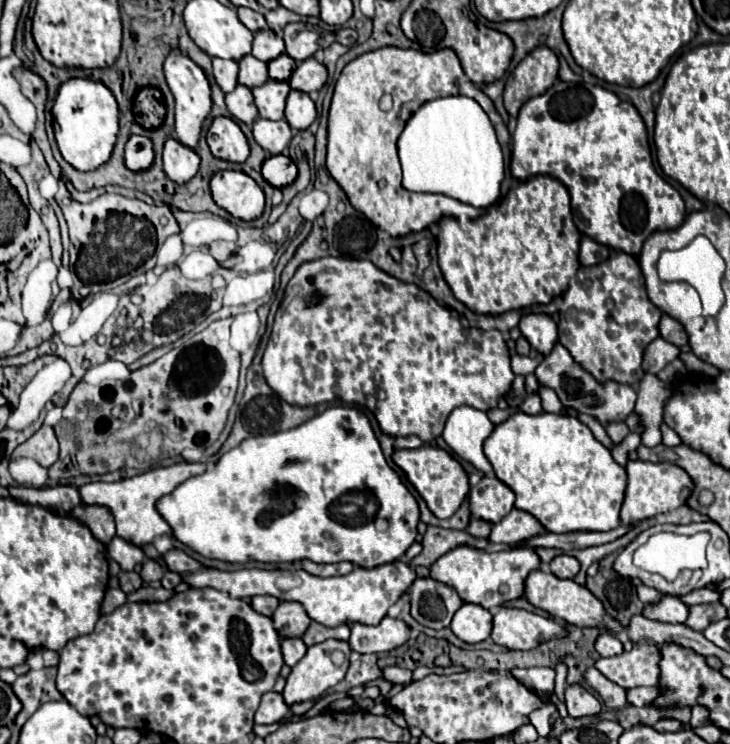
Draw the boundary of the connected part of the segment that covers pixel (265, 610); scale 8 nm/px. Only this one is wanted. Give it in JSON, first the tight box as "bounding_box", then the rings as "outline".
{"bounding_box":[252,595,280,617],"outline":[[[260,595],[260,597],[252,597],[252,609],[266,615],[266,617],[272,617],[272,613],[276,611],[276,607],[280,605],[280,601],[276,597],[270,597],[270,595]]]}

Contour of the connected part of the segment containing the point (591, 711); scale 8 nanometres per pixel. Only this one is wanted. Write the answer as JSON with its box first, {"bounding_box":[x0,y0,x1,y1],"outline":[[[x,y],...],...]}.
{"bounding_box":[566,685,602,717],"outline":[[[570,685],[566,689],[566,707],[570,717],[588,717],[598,715],[602,705],[600,699],[580,685]]]}

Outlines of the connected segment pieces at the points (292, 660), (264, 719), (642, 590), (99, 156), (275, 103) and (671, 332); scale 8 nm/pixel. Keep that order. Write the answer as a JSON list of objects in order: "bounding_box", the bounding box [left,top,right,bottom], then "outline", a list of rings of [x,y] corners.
[{"bounding_box":[282,639,306,667],"outline":[[[284,639],[282,641],[282,655],[284,655],[284,661],[286,665],[294,667],[304,655],[306,655],[306,645],[302,639]]]},{"bounding_box":[254,693,288,725],"outline":[[[264,693],[262,701],[260,701],[260,707],[256,711],[256,717],[254,717],[254,723],[258,725],[272,725],[272,723],[278,723],[284,715],[288,715],[288,707],[284,705],[284,699],[280,693]]]},{"bounding_box":[638,585,660,603],"outline":[[[638,585],[638,599],[640,599],[642,603],[652,603],[652,601],[656,601],[658,597],[660,597],[660,593],[658,593],[656,589],[646,587],[646,585]]]},{"bounding_box":[52,77,119,171],"outline":[[[74,77],[58,87],[52,117],[58,125],[56,143],[62,157],[80,171],[98,169],[112,155],[112,147],[119,133],[119,108],[112,91],[94,79]]]},{"bounding_box":[254,79,290,119],"outline":[[[268,79],[264,85],[254,87],[254,105],[258,107],[258,115],[264,119],[284,119],[284,105],[290,93],[290,85],[286,81],[272,81]]]},{"bounding_box":[658,315,688,347],"outline":[[[662,315],[660,325],[658,325],[658,331],[660,331],[660,337],[662,339],[670,341],[676,347],[682,347],[682,345],[688,343],[688,335],[686,335],[684,327],[676,319],[672,319],[670,315]]]}]

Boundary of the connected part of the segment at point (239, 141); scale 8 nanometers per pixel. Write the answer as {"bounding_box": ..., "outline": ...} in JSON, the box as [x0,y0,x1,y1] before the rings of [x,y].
{"bounding_box":[208,117,250,163],"outline":[[[216,117],[208,129],[208,147],[214,157],[234,163],[244,163],[250,147],[238,123],[230,117]]]}

